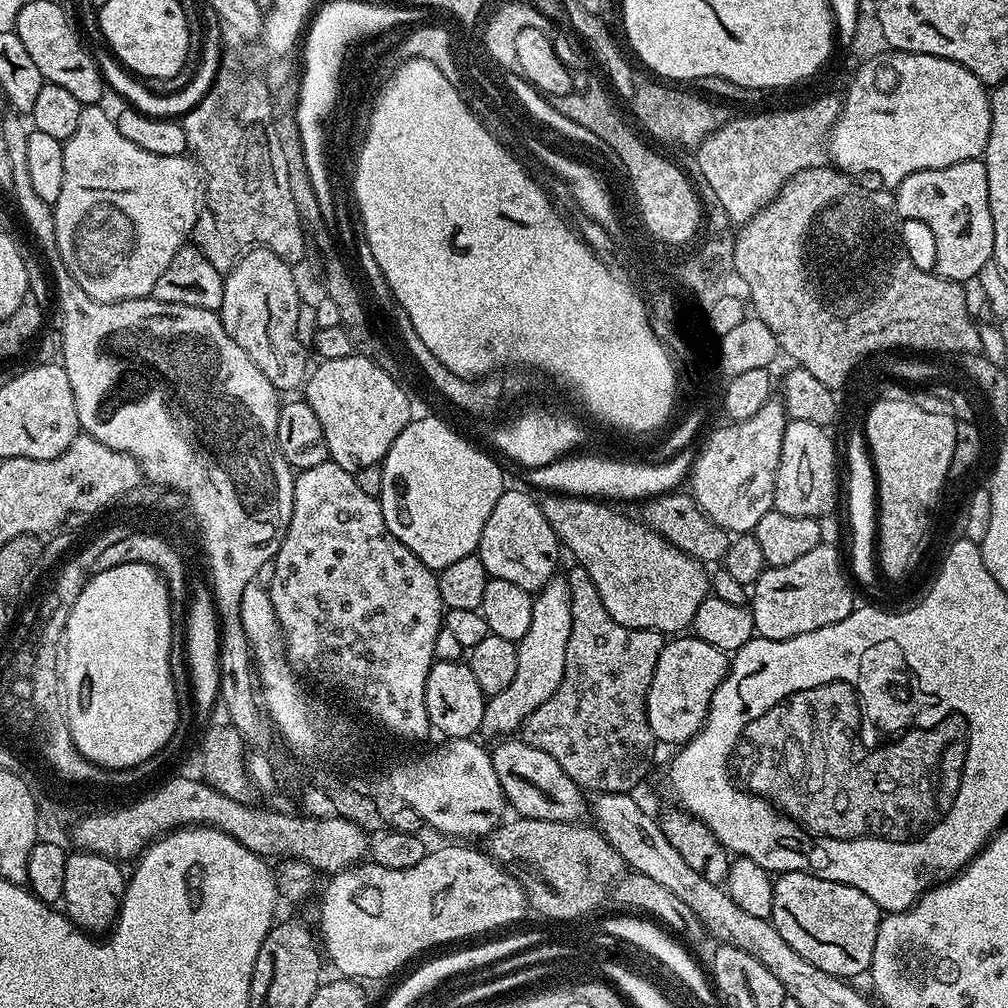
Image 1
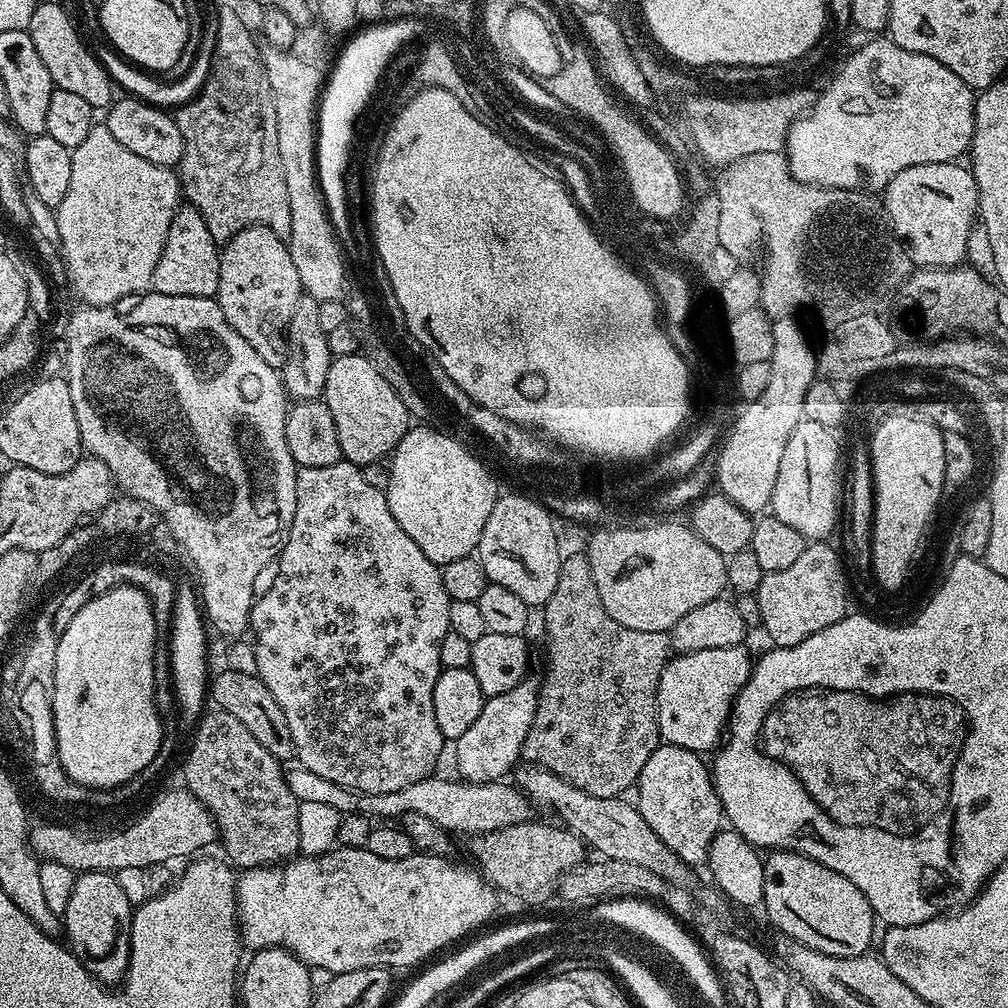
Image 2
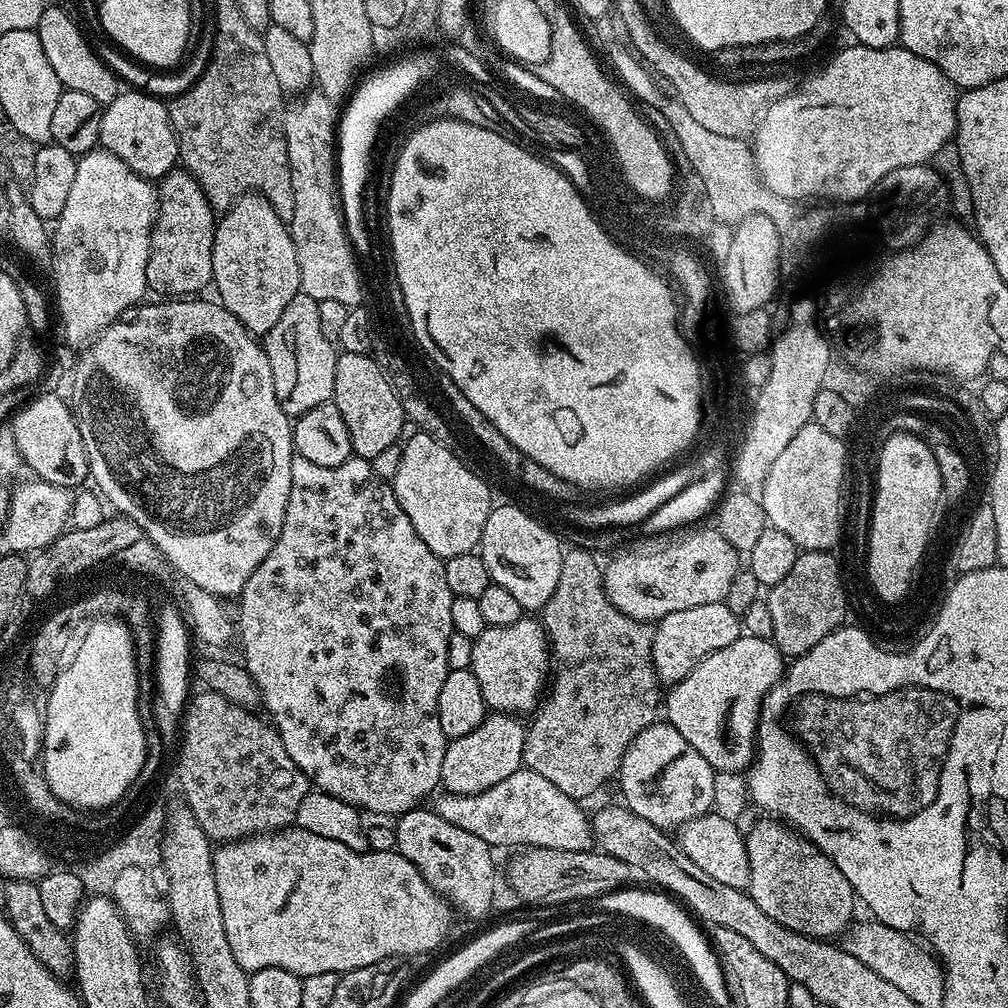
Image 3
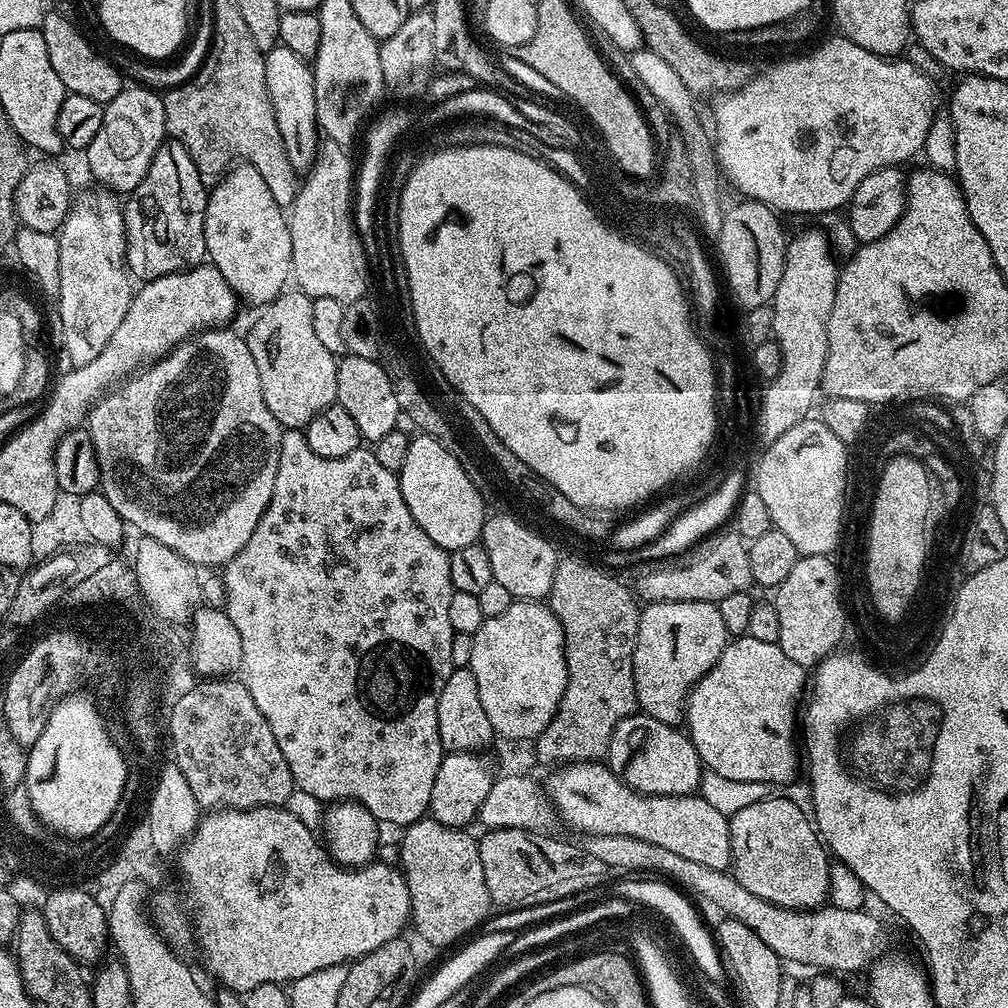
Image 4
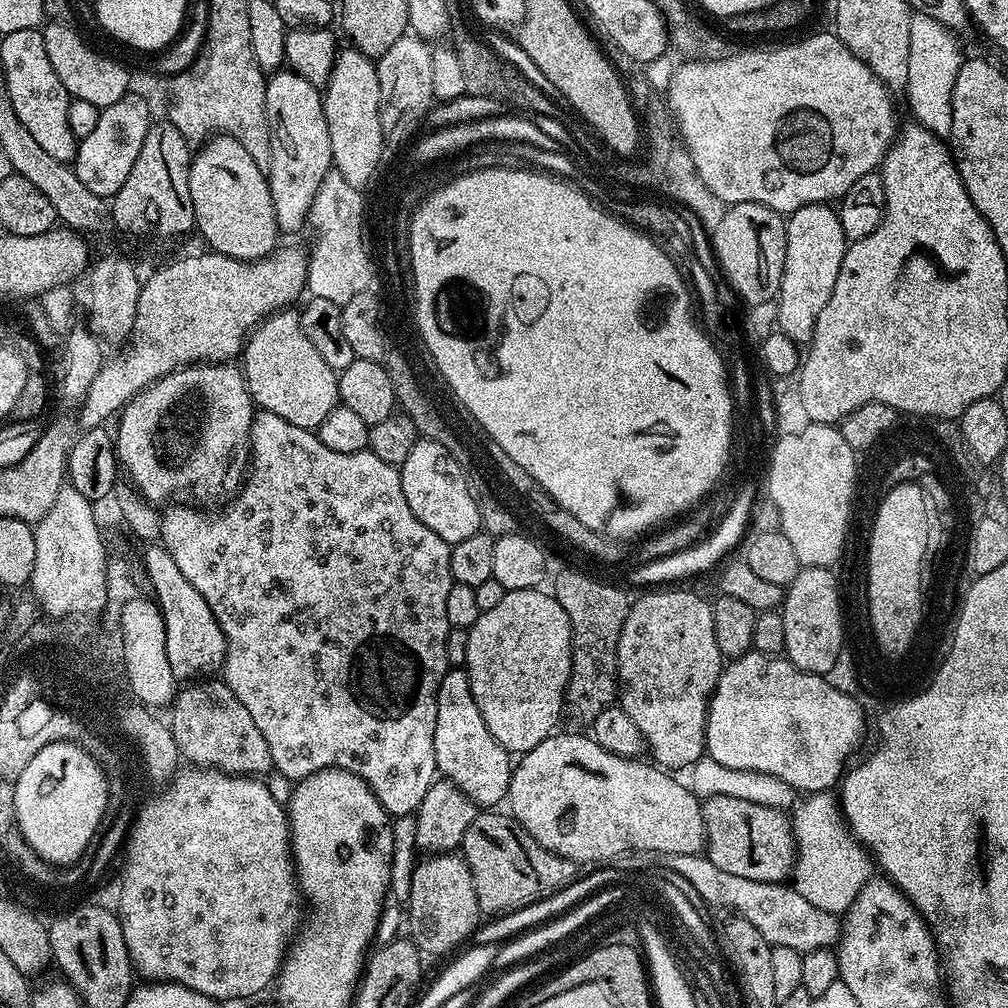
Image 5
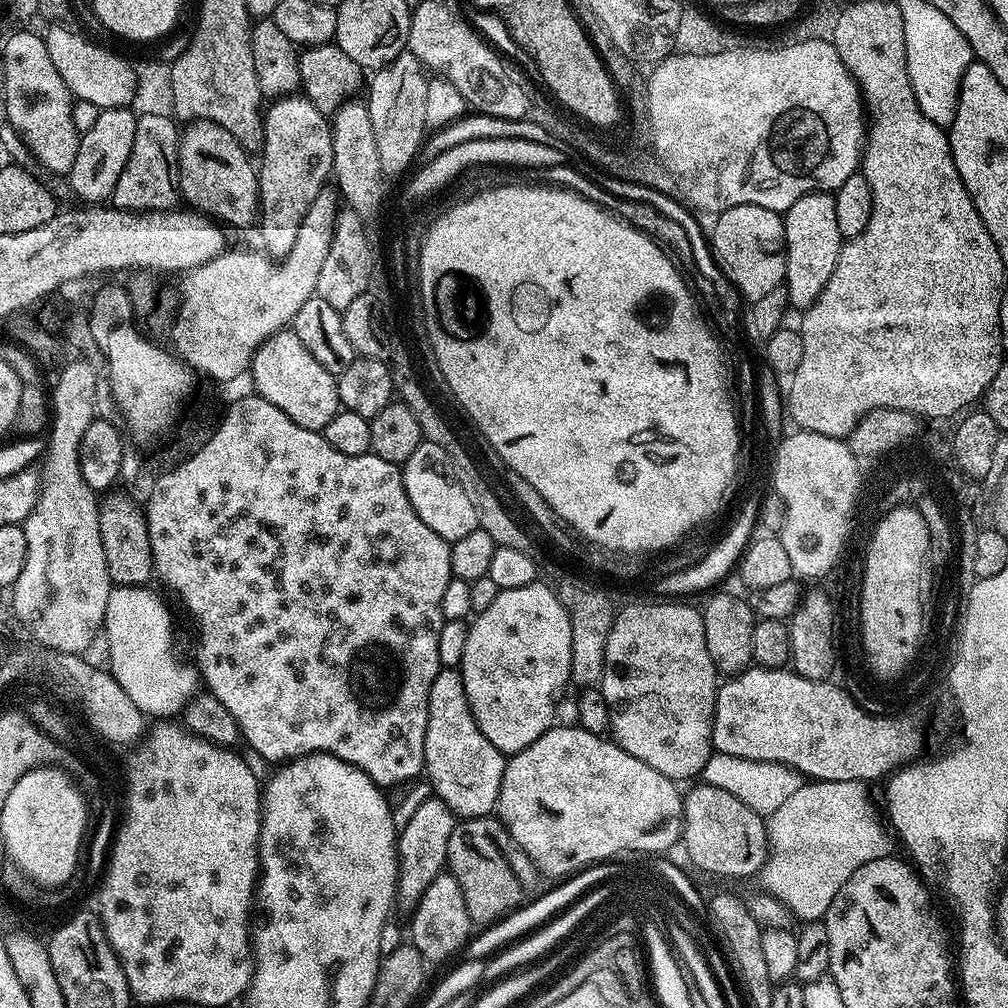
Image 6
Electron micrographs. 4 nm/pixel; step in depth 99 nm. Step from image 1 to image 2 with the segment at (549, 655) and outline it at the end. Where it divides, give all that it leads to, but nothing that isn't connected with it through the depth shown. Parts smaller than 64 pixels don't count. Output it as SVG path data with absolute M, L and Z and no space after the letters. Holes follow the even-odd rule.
M526 678L518 686L506 690L506 694L485 699L480 717L470 725L466 734L462 734L454 742L456 768L460 771L458 776L461 781L467 781L469 784L503 781L507 772L521 763L526 734L530 734L530 726L538 710L539 697L537 681Z

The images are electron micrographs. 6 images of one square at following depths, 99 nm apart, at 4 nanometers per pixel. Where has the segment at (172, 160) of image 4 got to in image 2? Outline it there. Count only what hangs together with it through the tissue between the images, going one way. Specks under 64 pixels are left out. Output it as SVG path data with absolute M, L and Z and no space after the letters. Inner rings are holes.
M181 203L170 222L158 266L154 266L151 291L175 296L215 297L220 281L220 253L216 239L210 234L210 226L206 226L206 218L202 218L191 204Z

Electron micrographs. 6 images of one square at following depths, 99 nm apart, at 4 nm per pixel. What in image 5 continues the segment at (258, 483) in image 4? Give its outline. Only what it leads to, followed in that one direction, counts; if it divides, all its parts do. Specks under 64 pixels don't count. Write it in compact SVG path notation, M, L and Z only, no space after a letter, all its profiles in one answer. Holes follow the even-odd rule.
M205 362L176 369L136 393L115 421L114 439L119 467L129 476L131 487L148 504L164 506L179 492L195 484L216 484L228 472L232 456L247 449L252 434L254 405L244 373L232 362Z

